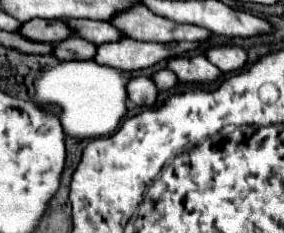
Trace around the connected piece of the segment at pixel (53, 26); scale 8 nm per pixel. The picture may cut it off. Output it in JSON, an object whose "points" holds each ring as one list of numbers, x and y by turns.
{"points":[[32,19,22,23,18,33,22,37,28,37,30,41,42,41,42,43,58,43,74,35,64,21,44,21,44,19]]}

